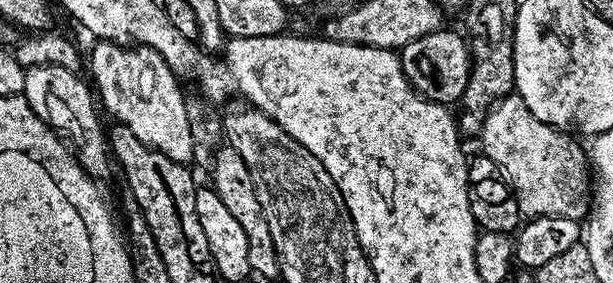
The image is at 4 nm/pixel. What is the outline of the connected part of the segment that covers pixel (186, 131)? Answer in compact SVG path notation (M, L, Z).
M110 42L96 45L91 52L91 60L89 56L90 79L105 112L107 107L108 114L115 116L111 118L129 126L129 130L133 130L133 134L137 134L152 153L160 152L165 154L165 158L173 158L173 162L190 165L195 160L195 143L189 126L185 92L179 89L179 77L173 74L161 54L142 46Z

